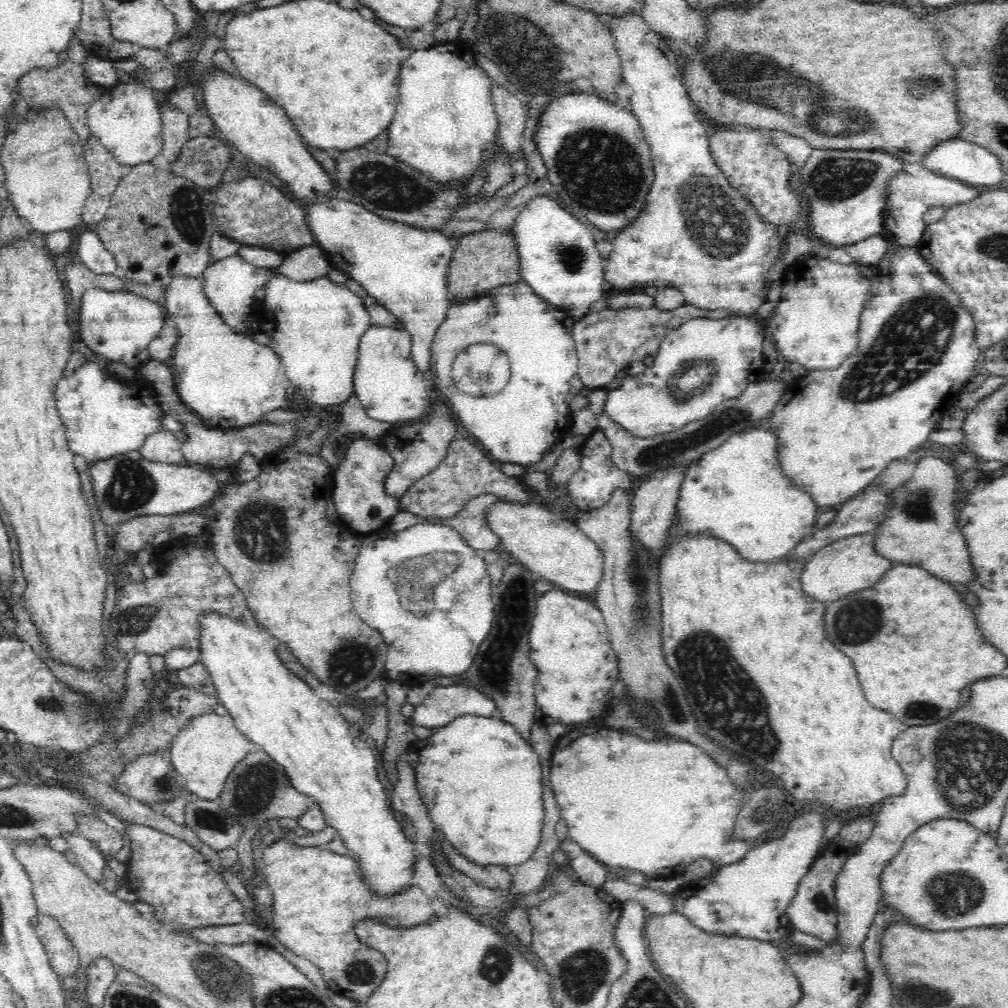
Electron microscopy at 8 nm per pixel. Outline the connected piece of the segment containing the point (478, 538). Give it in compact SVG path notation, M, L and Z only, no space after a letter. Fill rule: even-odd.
M483 494L471 500L458 516L441 519L442 524L454 528L479 553L494 550L501 544L500 537L491 530L487 521L487 512L492 505L501 500L496 495Z

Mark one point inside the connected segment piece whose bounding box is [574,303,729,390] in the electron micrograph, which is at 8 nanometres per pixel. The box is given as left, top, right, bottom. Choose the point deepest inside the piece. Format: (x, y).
(608, 342)

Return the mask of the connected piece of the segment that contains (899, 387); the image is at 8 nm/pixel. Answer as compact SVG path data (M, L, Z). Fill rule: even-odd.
M896 244L896 245L894 245L894 246L893 246L893 249L892 249L892 251L891 251L891 252L890 252L890 254L888 254L888 259L889 259L889 261L890 261L890 268L888 268L888 274L882 274L882 276L880 276L880 274L877 274L877 276L878 276L878 278L876 278L876 280L870 280L870 282L869 282L869 284L872 284L872 296L874 296L874 298L868 298L868 299L867 299L867 300L870 300L870 302L868 302L868 304L866 304L866 308L864 308L864 312L862 312L862 316L860 316L860 332L858 332L858 334L860 334L860 344L858 344L858 348L856 348L856 352L854 352L854 354L852 354L852 356L850 356L850 358L848 358L848 360L846 360L846 362L843 362L843 363L842 363L842 364L841 364L841 365L840 365L840 366L839 366L839 367L838 367L838 368L835 368L835 369L832 369L832 370L831 370L831 371L814 371L814 372L809 372L809 373L808 373L808 372L807 372L807 374L806 374L806 375L802 375L802 376L801 376L801 377L799 377L799 378L797 378L797 379L796 379L796 380L795 380L795 381L794 381L794 383L793 383L793 384L792 384L792 385L791 385L791 386L789 386L789 387L788 387L788 388L786 388L786 391L785 391L785 393L784 393L784 394L783 394L783 398L782 398L782 399L781 399L781 400L780 400L780 402L778 402L778 405L777 405L777 406L776 406L776 409L775 409L775 410L774 410L774 412L773 412L773 414L772 414L772 415L771 415L771 416L770 416L770 418L769 418L769 419L768 419L768 420L767 420L767 421L766 421L766 423L767 423L767 424L768 424L768 425L769 425L769 427L770 427L770 428L771 428L771 429L772 429L772 430L776 430L776 436L778 436L778 440L780 440L780 448L779 448L779 461L780 461L780 464L781 464L781 467L782 467L782 470L783 470L783 471L784 471L784 474L785 474L785 475L786 475L786 476L787 476L787 477L788 477L788 478L791 478L791 479L792 479L792 480L793 480L793 481L794 481L794 482L795 482L795 483L796 483L796 484L798 484L798 486L800 486L800 488L802 488L802 490L808 490L808 492L810 492L810 494L812 494L812 498L813 498L813 499L814 499L814 502L816 502L816 504L817 504L817 505L818 505L818 506L838 506L838 504L842 504L842 505L843 505L843 504L844 504L844 503L845 503L845 502L846 502L846 501L849 501L849 500L850 500L850 499L852 499L852 498L854 498L854 497L856 497L856 496L857 496L857 495L859 495L859 494L860 494L860 493L862 493L862 492L863 492L863 490L864 490L864 489L866 489L866 488L868 488L868 487L869 487L869 486L870 486L870 484L872 484L872 482L874 482L874 479L875 479L875 478L876 478L876 476L878 476L878 474L880 474L880 472L882 472L882 470L884 470L884 469L885 469L885 468L886 468L886 466L888 466L888 464L890 464L890 463L892 463L892 462L893 462L893 461L894 461L894 462L896 462L896 460L897 460L897 459L901 459L901 458L904 458L904 456L909 456L909 455L912 455L912 454L913 454L913 453L918 453L918 452L919 452L919 451L920 451L920 448L922 448L922 446L923 446L923 445L924 445L924 444L925 444L925 443L926 443L926 442L928 442L928 441L929 441L929 436L930 436L930 434L931 434L931 432L932 432L932 431L933 431L933 430L934 430L934 429L936 429L936 428L938 428L938 424L939 424L939 423L940 423L940 421L941 421L941 420L942 420L942 419L944 419L944 418L946 418L946 417L947 417L947 414L948 414L948 412L949 412L949 410L950 410L950 409L951 409L951 408L952 408L952 407L953 407L953 404L954 404L954 401L956 401L956 400L957 400L957 398L958 398L958 397L959 397L959 396L960 396L960 394L961 394L961 393L962 393L962 388L964 388L964 387L965 387L965 386L966 386L966 385L967 385L967 384L968 384L968 383L969 383L969 382L970 382L970 378L972 378L972 376L974 376L974 366L976 366L976 360L978 360L978 356L980 356L980 350L978 350L978 344L976 344L976 328L974 328L974 320L972 320L972 314L968 314L968 310L966 310L966 308L964 308L964 306L962 306L962 300L960 300L960 296L956 296L956 292L952 292L952 288L948 288L948 284L944 284L944 280L940 280L940 276L938 276L938 274L936 274L936 272L934 272L934 268L932 268L932 266L930 266L930 264L928 264L928 261L927 261L927 260L926 260L926 259L925 259L925 258L924 258L924 257L923 257L923 256L922 256L922 254L920 254L920 251L919 251L919 247L918 247L918 245L914 245L914 246L902 246L902 245L897 245L897 244ZM946 302L948 302L948 304L950 304L950 306L952 306L952 328L951 328L951 327L947 327L947 328L945 328L945 329L944 329L944 330L941 330L941 331L939 331L939 333L938 333L938 335L937 335L937 338L930 338L930 332L934 332L934 330L936 330L936 326L934 326L934 325L935 325L935 323L936 323L936 316L937 316L937 322L938 322L938 323L939 323L939 324L940 324L940 322L945 322L945 318L944 318L944 314L946 314ZM933 326L934 326L934 328L932 328L932 330L924 330L924 342L922 342L922 344L920 344L920 340L916 340L916 336L912 336L912 334L914 334L914 332L916 332L916 330L920 330L920 328L921 328L921 329L929 329L929 328L931 328L931 327L933 327ZM910 342L916 342L916 350L910 350Z

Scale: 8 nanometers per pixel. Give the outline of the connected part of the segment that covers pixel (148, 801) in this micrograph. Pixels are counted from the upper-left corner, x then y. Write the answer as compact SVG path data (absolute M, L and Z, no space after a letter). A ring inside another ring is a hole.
M174 742L168 746L168 753L166 753L166 750L155 750L154 753L141 755L128 763L124 767L124 771L115 778L111 788L119 794L123 794L123 796L140 801L149 808L154 808L156 804L166 806L167 802L182 796L186 792L186 780L176 771L172 762L166 760L166 754L170 754L172 746L174 746Z

